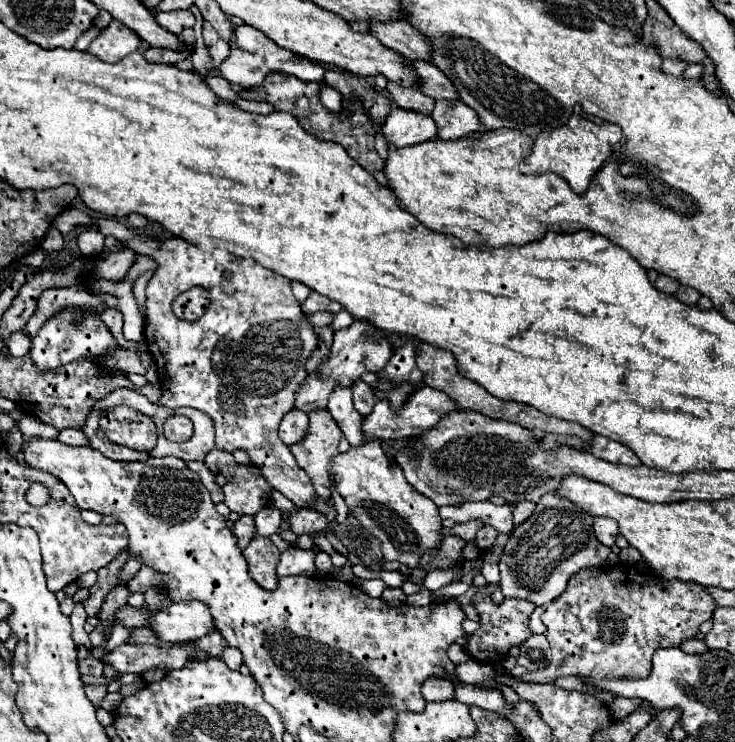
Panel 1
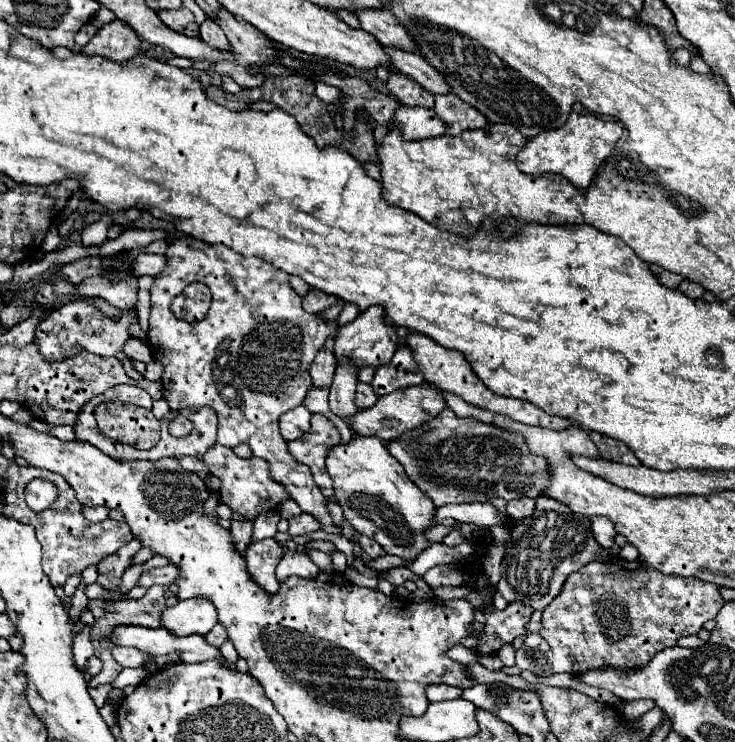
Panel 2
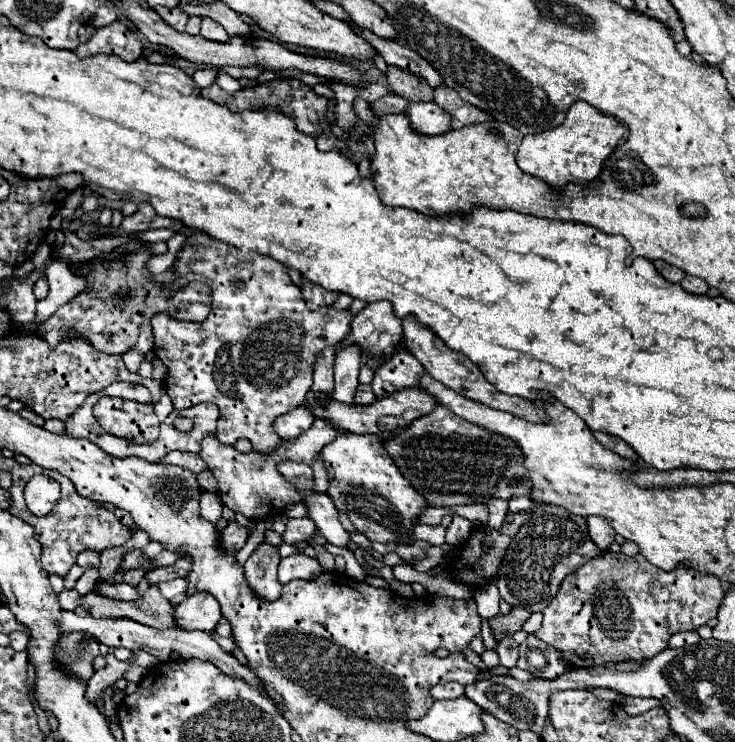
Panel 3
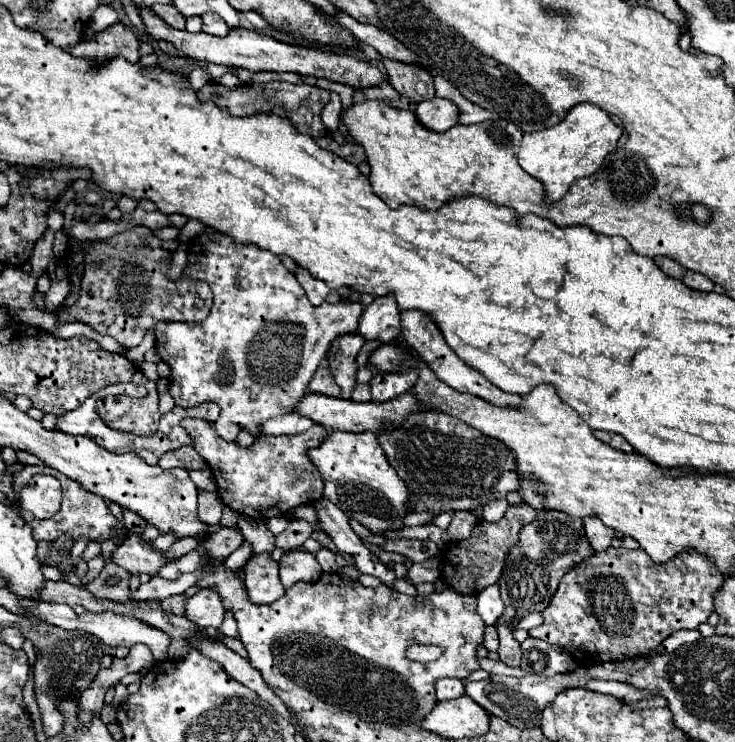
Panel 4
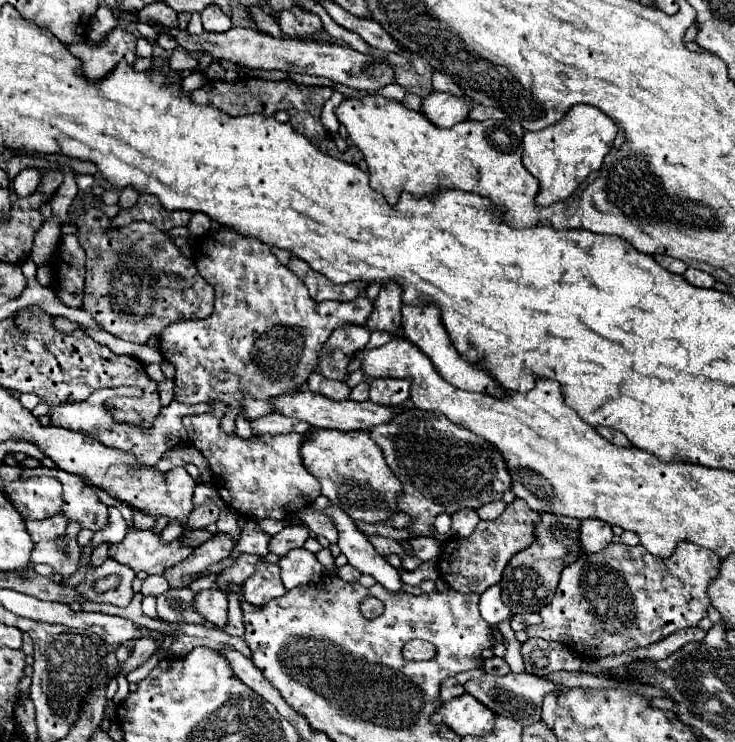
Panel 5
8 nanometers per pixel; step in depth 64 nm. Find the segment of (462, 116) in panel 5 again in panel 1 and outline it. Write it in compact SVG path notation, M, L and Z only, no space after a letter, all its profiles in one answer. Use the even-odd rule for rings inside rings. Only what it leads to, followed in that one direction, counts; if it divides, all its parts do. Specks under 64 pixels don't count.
M404 108L390 112L382 132L386 140L396 146L410 146L438 138L438 126L432 116L420 116L420 112L408 112Z

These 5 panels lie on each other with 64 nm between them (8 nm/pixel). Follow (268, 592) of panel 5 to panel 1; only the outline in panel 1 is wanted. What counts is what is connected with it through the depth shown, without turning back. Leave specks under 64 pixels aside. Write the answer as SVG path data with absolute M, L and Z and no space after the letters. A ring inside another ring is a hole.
M254 536L248 548L244 550L250 576L266 590L274 590L278 584L276 566L280 560L280 550L272 544L270 538Z

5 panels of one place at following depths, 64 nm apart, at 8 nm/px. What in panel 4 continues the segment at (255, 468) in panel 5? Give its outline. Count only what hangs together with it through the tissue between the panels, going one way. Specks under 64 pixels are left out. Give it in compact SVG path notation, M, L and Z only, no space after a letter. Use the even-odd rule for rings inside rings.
M184 418L182 426L194 440L196 452L208 462L216 480L220 480L218 494L226 506L252 520L270 520L274 516L284 516L292 508L302 504L312 504L322 496L322 478L312 468L306 450L318 446L328 434L322 426L312 426L308 432L296 436L260 436L250 448L242 448L238 442L220 440L214 432L214 424L208 420Z

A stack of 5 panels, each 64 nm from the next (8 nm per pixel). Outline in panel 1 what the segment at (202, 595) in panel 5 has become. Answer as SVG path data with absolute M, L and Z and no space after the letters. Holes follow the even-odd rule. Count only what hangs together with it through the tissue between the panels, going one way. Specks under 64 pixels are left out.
M192 600L162 608L152 616L150 628L166 642L188 642L212 632L214 624L208 606Z

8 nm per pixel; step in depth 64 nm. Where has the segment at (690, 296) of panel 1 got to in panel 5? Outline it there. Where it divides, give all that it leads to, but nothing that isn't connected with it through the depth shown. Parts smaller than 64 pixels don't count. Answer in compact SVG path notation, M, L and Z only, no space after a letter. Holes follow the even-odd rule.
M688 268L686 272L684 272L684 278L690 282L690 284L694 284L694 286L698 286L698 288L714 288L714 276L710 276L708 272L702 272L702 270L694 270L694 268Z

